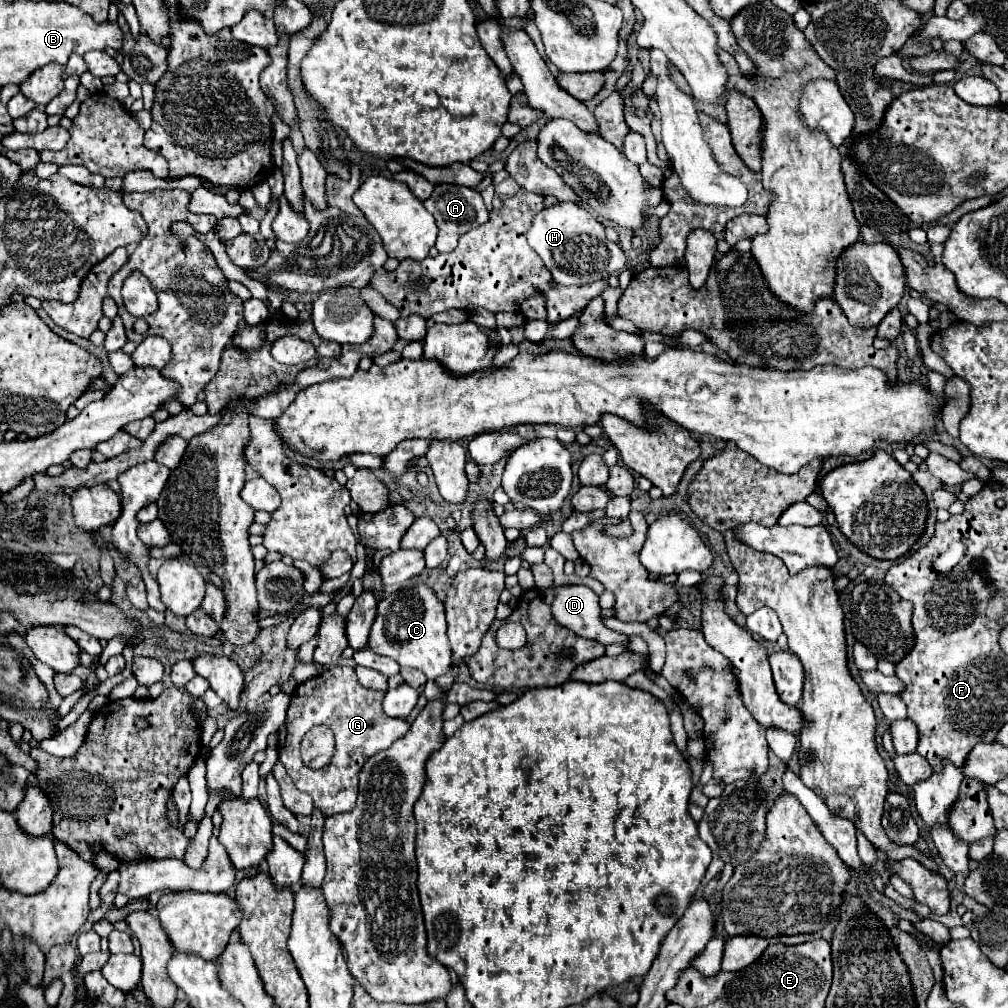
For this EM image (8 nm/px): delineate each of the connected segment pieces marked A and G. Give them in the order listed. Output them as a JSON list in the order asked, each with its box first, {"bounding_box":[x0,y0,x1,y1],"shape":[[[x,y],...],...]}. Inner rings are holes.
[{"bounding_box":[424,185,488,253],"shape":[[[436,185],[430,199],[424,201],[424,207],[428,209],[428,213],[434,215],[436,225],[440,229],[438,239],[436,239],[436,249],[440,253],[454,251],[460,235],[486,223],[486,219],[488,219],[488,209],[484,205],[482,195],[476,189],[468,189],[468,187],[460,187],[460,185]]]},{"bounding_box":[278,665,410,817],"shape":[[[338,665],[300,683],[294,691],[286,723],[278,731],[278,753],[294,785],[314,799],[314,807],[320,809],[324,817],[354,809],[358,797],[358,773],[362,771],[364,763],[372,755],[388,749],[410,727],[404,719],[386,719],[386,715],[382,715],[382,697],[384,693],[380,691],[366,691],[358,683],[352,667]],[[314,725],[330,727],[336,737],[334,757],[324,769],[316,771],[302,763],[298,749],[304,733]]]}]

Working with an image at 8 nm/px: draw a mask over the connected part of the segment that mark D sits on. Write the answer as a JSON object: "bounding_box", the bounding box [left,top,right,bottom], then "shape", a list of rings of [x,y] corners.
{"bounding_box":[550,585,628,645],"shape":[[[552,585],[550,587],[552,595],[554,595],[554,601],[552,601],[552,617],[562,625],[562,627],[568,627],[570,631],[574,631],[576,635],[580,637],[586,637],[586,639],[594,639],[602,645],[612,645],[612,643],[622,643],[622,645],[628,645],[626,641],[626,635],[622,633],[616,633],[616,631],[610,631],[602,625],[600,621],[600,605],[598,605],[598,597],[596,593],[586,587],[586,585]]]}

